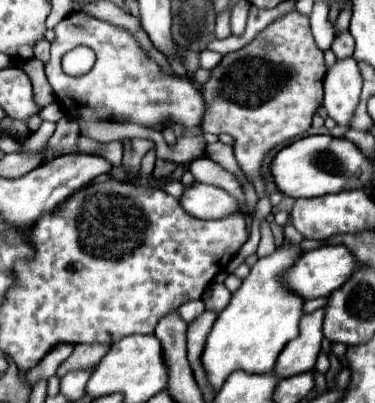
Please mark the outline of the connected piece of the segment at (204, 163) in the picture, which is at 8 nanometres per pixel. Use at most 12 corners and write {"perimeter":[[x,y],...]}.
{"perimeter":[[211,158],[189,164],[197,182],[219,186],[245,208],[241,182]]}

